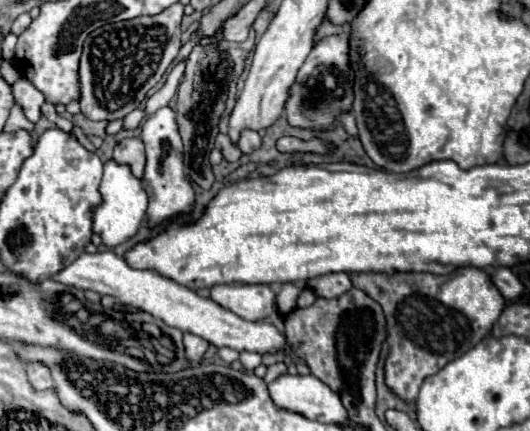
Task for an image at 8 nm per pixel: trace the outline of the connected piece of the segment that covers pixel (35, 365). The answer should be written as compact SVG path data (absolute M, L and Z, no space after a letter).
M42 361L28 363L28 379L34 389L50 389L54 387L54 379L50 375L50 369Z

